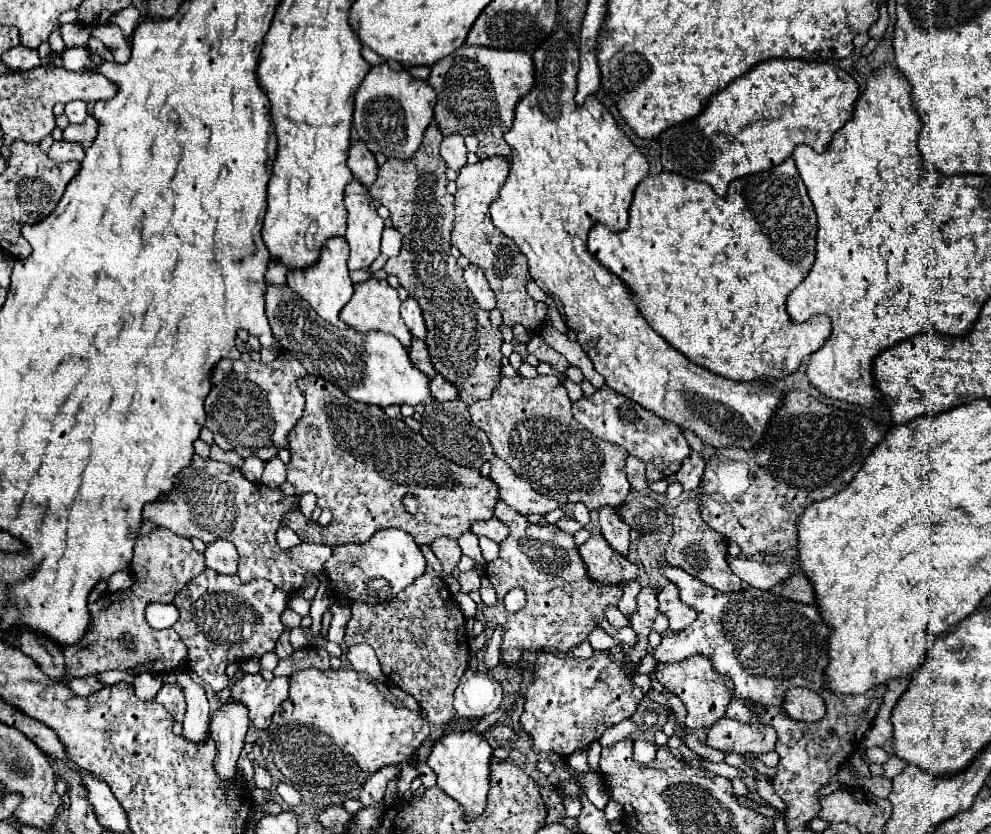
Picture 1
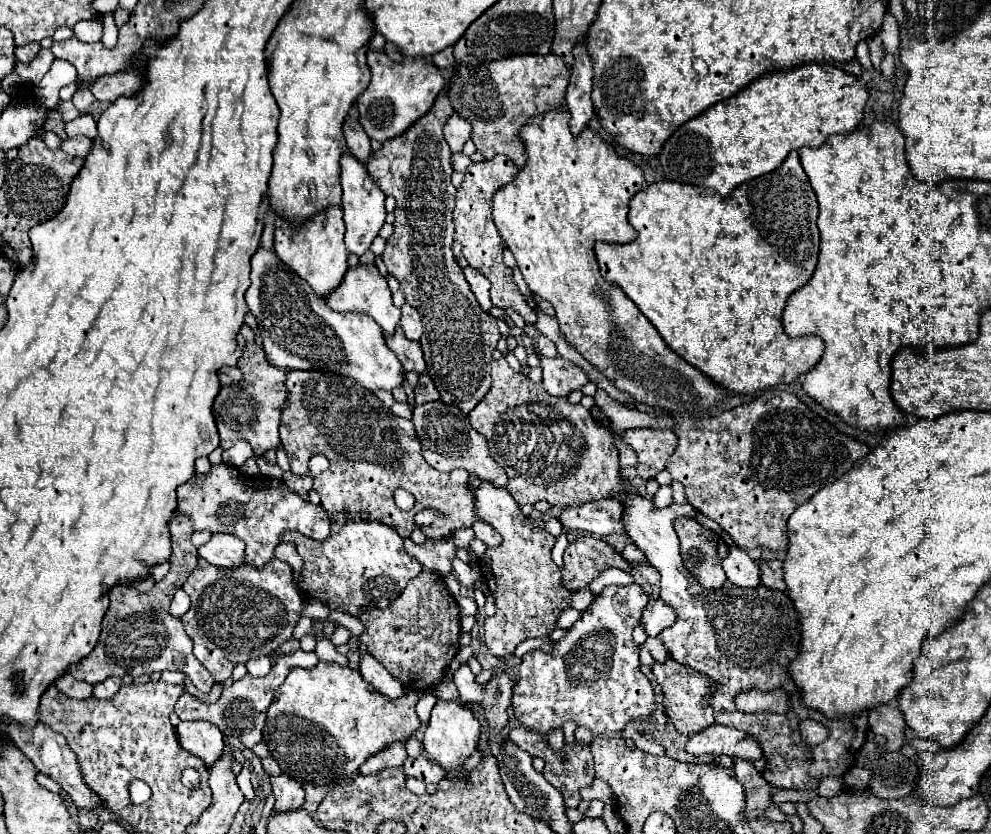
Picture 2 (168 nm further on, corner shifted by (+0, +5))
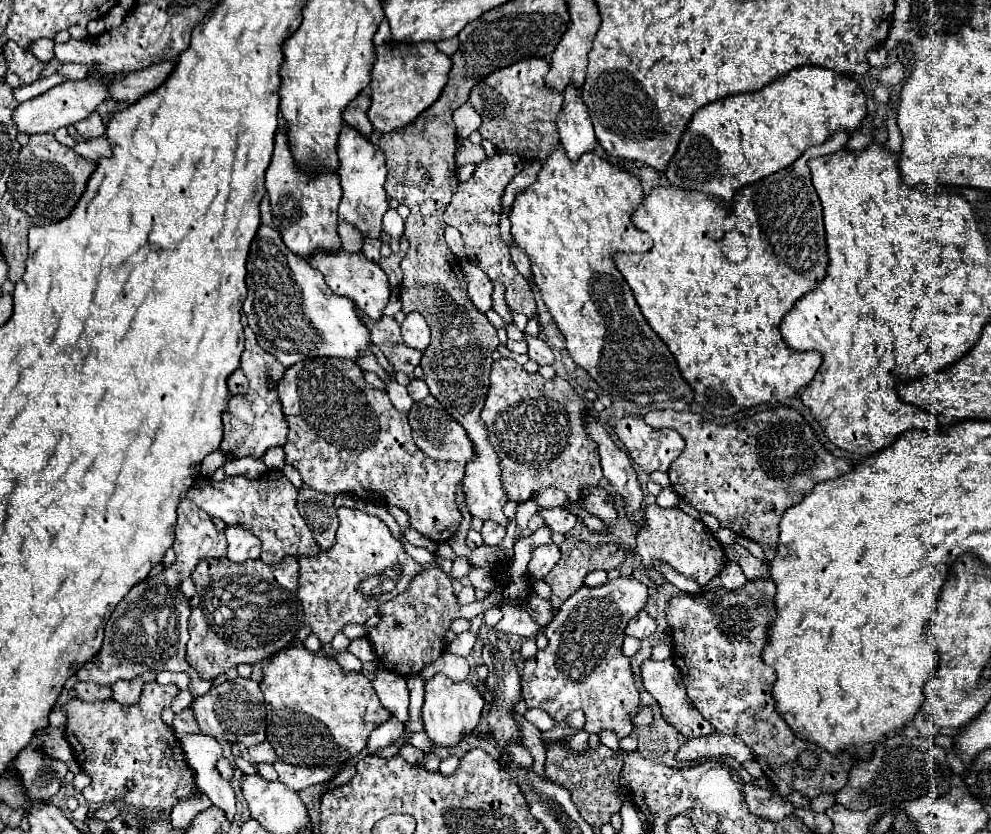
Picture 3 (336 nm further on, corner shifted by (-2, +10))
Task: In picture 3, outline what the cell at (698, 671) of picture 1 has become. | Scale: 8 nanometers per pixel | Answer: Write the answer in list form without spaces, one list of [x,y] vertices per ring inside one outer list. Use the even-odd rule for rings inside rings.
[[[671,659],[665,661],[643,661],[641,665],[641,675],[643,675],[643,685],[645,689],[657,699],[663,717],[685,737],[701,737],[701,735],[711,735],[715,729],[713,725],[701,715],[701,711],[691,705],[691,699],[687,699],[687,691],[683,687],[683,675],[679,673],[679,669],[675,667],[675,663]]]

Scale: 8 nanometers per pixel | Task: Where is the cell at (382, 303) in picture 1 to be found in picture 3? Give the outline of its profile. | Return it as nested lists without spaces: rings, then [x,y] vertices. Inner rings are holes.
[[[319,251],[309,259],[309,265],[313,269],[317,269],[319,273],[323,273],[327,287],[339,295],[339,297],[349,297],[355,301],[355,305],[369,315],[371,319],[379,321],[383,317],[383,309],[389,303],[389,281],[385,271],[379,267],[379,263],[365,259],[363,253],[345,253],[339,251],[337,255],[319,255]]]

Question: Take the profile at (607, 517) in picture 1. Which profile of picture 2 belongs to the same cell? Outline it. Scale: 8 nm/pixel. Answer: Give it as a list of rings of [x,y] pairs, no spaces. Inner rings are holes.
[[[625,546],[621,554],[623,554],[625,560],[629,560],[629,562],[643,562],[643,564],[649,564],[649,560],[645,558],[645,554],[643,554],[637,546]]]

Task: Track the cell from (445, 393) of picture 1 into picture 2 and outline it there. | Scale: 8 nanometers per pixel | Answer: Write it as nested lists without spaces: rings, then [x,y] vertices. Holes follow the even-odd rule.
[[[421,374],[419,382],[415,386],[415,404],[421,406],[421,404],[433,402],[433,400],[439,400],[439,392],[437,392],[433,380],[427,374]]]

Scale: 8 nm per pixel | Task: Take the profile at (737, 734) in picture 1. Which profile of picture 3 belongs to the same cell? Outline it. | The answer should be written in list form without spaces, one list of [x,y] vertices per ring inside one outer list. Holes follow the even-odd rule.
[[[711,733],[707,737],[687,739],[677,751],[677,759],[681,761],[699,761],[699,759],[703,761],[703,759],[713,759],[723,755],[729,755],[737,761],[753,759],[753,751],[739,739],[739,735]]]

